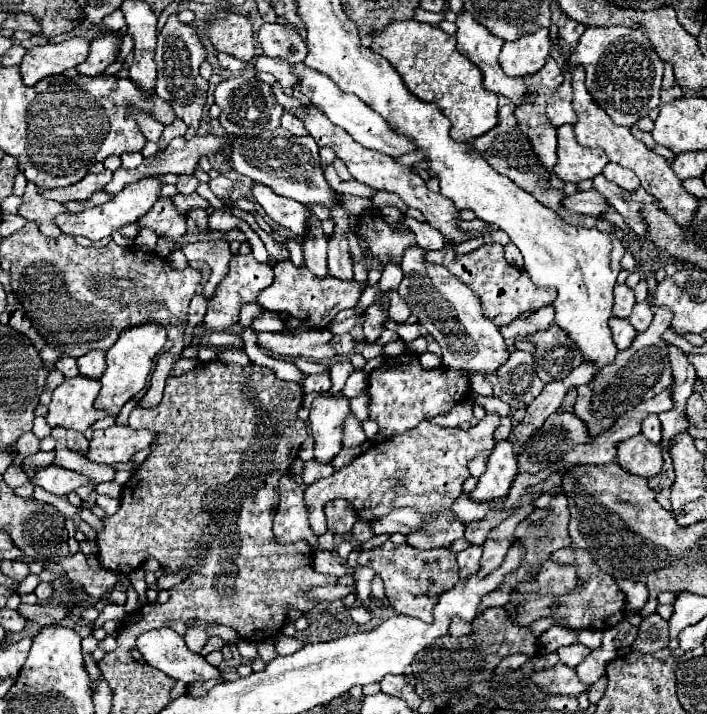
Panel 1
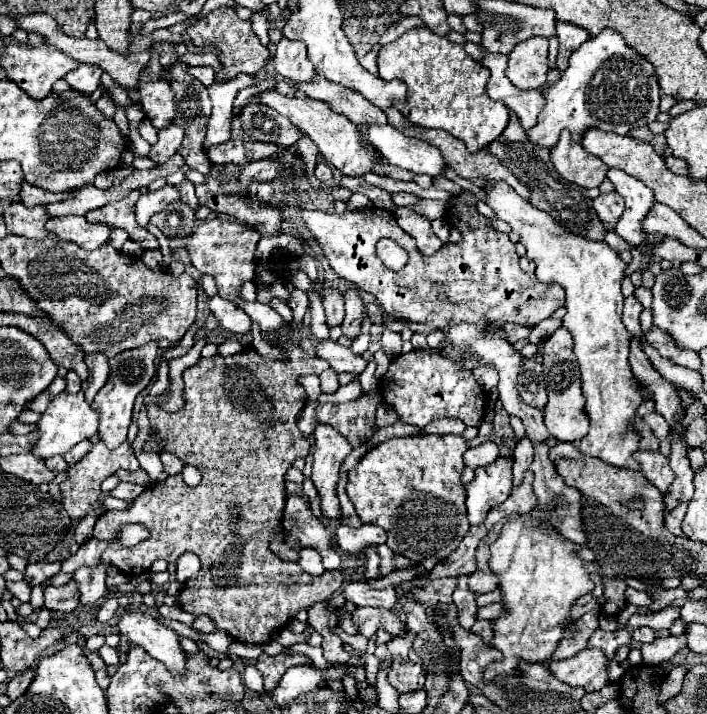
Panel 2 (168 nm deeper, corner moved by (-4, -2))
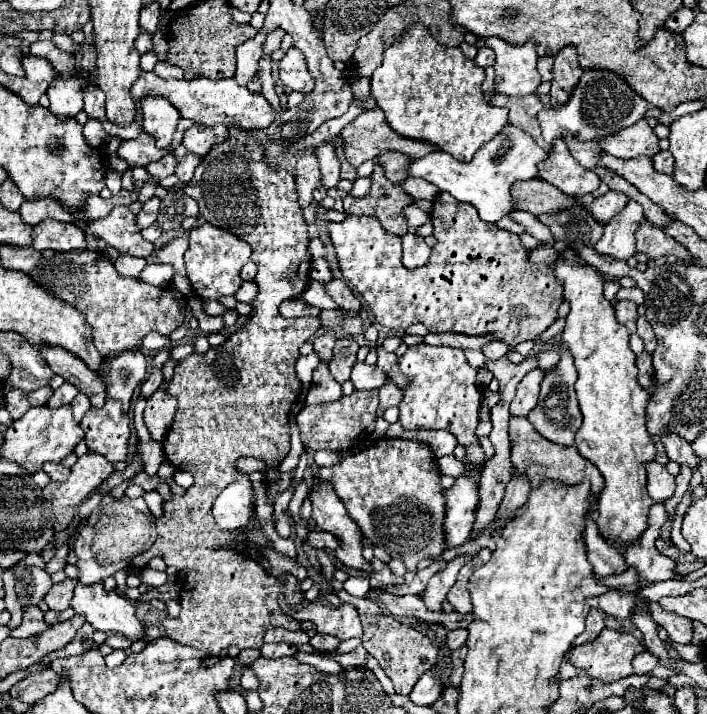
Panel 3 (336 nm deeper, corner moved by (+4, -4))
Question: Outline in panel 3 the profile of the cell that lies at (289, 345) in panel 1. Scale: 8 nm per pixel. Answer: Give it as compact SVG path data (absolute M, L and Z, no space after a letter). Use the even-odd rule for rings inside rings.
M355 363L351 373L351 383L355 385L355 389L365 389L365 391L381 389L387 383L387 373L377 365Z

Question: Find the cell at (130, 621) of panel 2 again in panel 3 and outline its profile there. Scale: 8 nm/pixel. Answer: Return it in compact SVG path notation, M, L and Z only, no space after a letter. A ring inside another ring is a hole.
M77 583L71 607L85 615L97 631L119 633L131 641L145 635L145 625L135 617L133 603L119 591L105 591L103 583Z

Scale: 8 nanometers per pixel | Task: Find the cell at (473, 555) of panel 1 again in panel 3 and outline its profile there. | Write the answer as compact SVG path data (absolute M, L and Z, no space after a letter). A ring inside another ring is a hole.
M457 629L457 631L449 631L447 633L447 645L449 645L451 651L459 649L465 643L465 639L467 639L467 631L465 629Z

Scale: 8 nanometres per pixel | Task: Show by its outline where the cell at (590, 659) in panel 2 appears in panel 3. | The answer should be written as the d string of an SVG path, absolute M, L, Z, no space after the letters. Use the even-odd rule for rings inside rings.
M605 627L595 641L575 647L569 661L587 671L593 679L617 681L633 675L631 661L643 651L645 647L631 633Z

